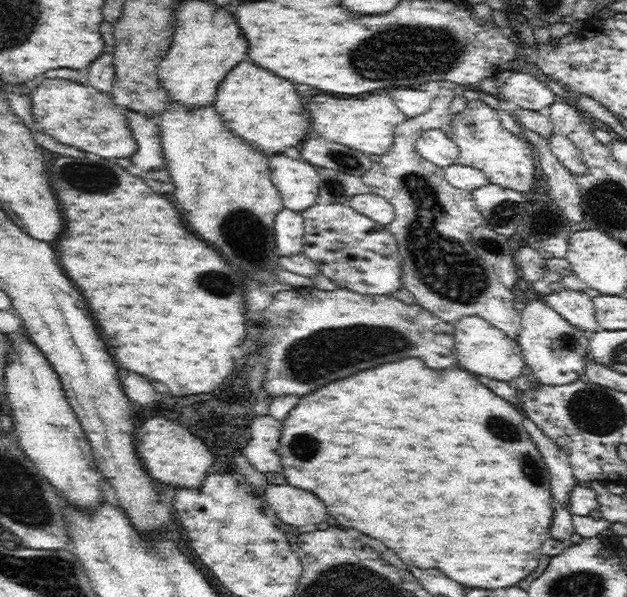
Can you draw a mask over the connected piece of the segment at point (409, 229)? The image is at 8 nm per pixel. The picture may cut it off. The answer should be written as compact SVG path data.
M441 90L432 99L426 113L406 119L405 122L397 125L393 132L394 140L391 148L381 155L379 162L372 164L362 179L367 185L368 192L386 198L393 205L394 219L386 227L395 237L402 258L400 266L402 286L414 294L416 302L443 321L452 324L461 320L461 317L479 315L489 324L502 330L509 338L519 342L520 313L513 306L513 301L518 295L500 281L495 269L479 257L470 241L470 232L476 226L484 224L483 215L477 208L472 191L454 187L444 177L443 168L425 160L416 151L416 140L425 130L446 129L450 126L454 118L454 114L449 111L453 98L454 91Z

